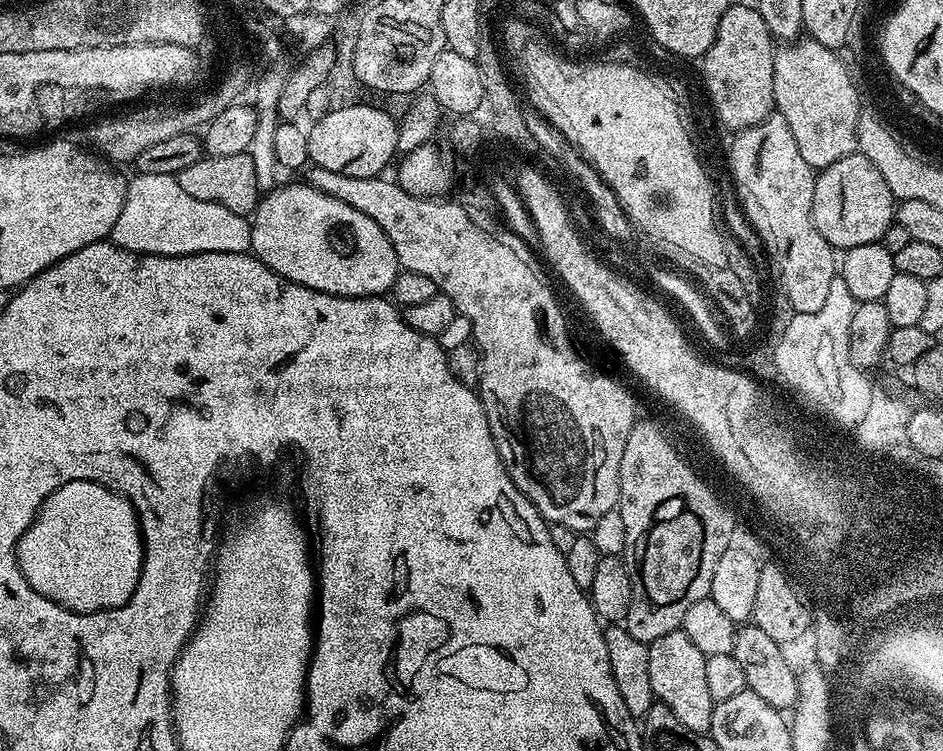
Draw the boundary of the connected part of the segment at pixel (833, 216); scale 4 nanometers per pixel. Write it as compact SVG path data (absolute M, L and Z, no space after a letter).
M859 150L849 154L846 158L838 158L830 166L819 169L814 186L814 206L812 217L814 226L818 226L818 234L830 242L834 250L847 250L854 246L866 246L867 244L879 244L884 239L886 230L894 223L896 204L890 194L890 186L886 186L882 174L874 167L874 162L866 158Z

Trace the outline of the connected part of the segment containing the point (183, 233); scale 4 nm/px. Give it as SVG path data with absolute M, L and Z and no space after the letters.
M142 172L133 177L128 180L126 202L122 206L122 214L118 214L118 222L114 222L111 243L131 252L144 252L148 256L189 256L199 252L248 252L251 249L252 230L249 221L234 214L234 210L226 210L226 206L218 206L218 202L202 202L191 194L186 194L186 190L178 186L175 176Z

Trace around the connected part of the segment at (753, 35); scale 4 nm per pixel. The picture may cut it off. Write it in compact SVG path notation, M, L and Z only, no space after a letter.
M729 3L718 34L702 57L702 82L712 91L725 115L736 130L760 124L774 112L774 39L762 20L762 14L752 4Z

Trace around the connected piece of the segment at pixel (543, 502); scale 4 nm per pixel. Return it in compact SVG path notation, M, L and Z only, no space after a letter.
M315 166L309 167L307 172L307 183L311 184L313 188L322 190L322 194L330 194L330 198L338 198L342 202L354 206L354 210L362 210L362 214L366 214L366 218L374 218L374 222L378 222L378 226L382 226L386 238L390 238L390 242L394 246L394 254L398 258L401 269L414 274L426 274L426 278L434 278L437 289L443 295L448 296L450 302L454 302L457 313L470 318L472 340L476 347L480 349L482 357L480 361L478 395L481 402L484 403L484 413L490 422L490 430L492 431L494 442L498 446L500 461L503 462L505 470L510 474L514 486L539 510L541 516L544 517L549 525L560 523L562 526L568 526L570 530L577 534L591 533L592 527L598 522L598 518L602 518L602 514L613 511L619 505L622 450L626 446L626 438L630 434L630 430L638 423L636 400L618 381L611 380L606 373L599 372L596 368L591 368L572 349L572 344L568 341L568 324L564 321L564 312L560 309L560 304L556 301L555 294L544 285L543 278L532 269L531 262L526 257L519 256L506 241L499 240L491 231L488 232L474 226L470 222L469 215L466 214L459 202L440 204L444 202L436 198L415 196L407 192L395 179L384 180L385 177L383 175L375 176L374 178L350 178L347 174L334 174L334 170L322 170Z

